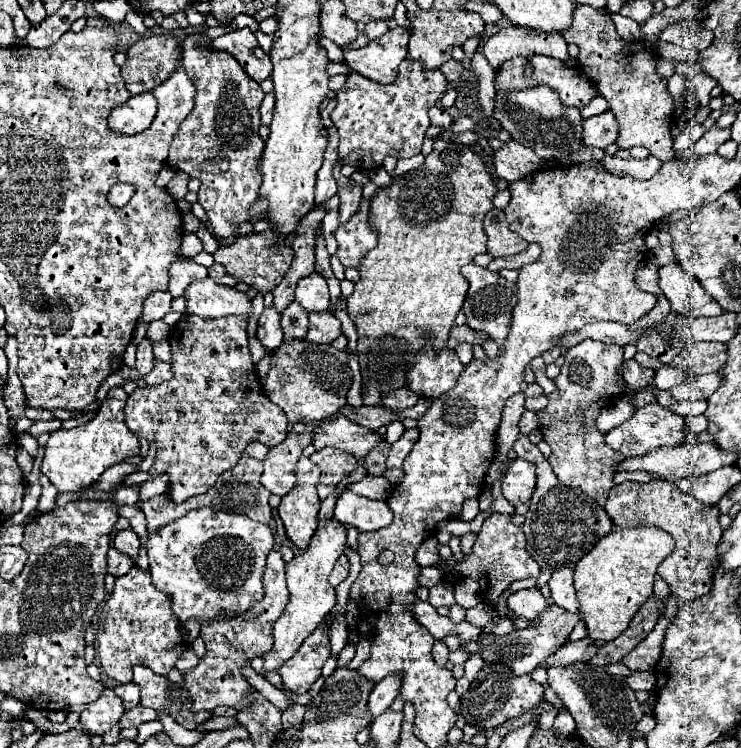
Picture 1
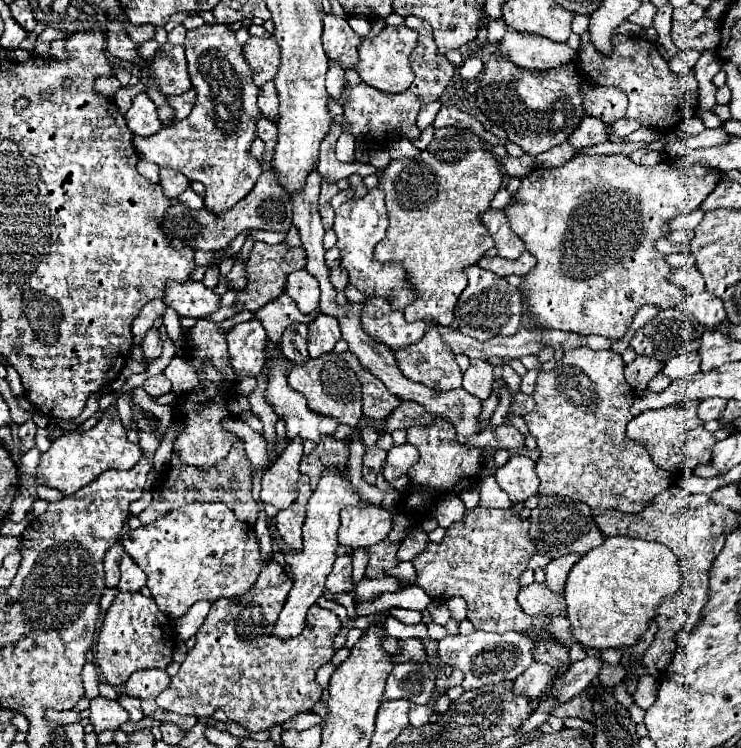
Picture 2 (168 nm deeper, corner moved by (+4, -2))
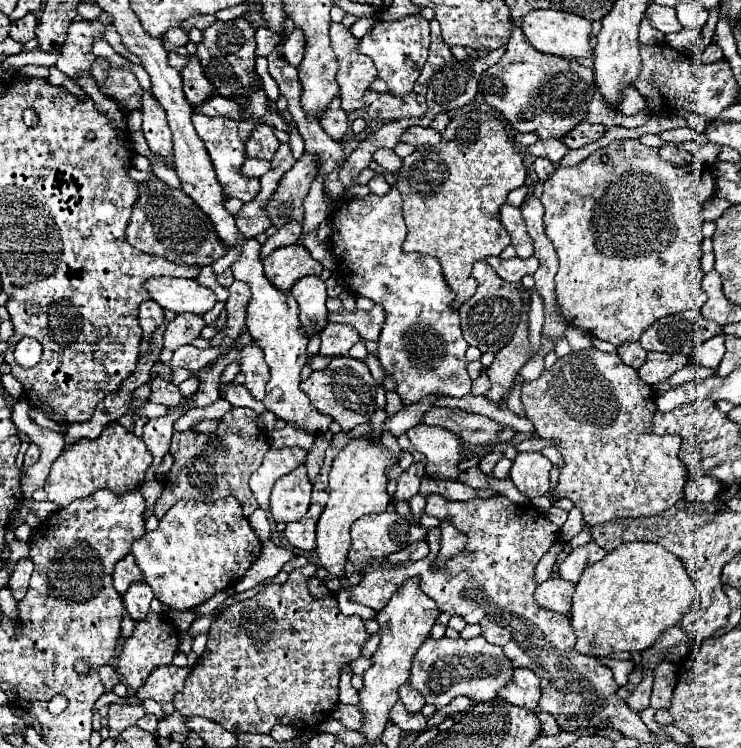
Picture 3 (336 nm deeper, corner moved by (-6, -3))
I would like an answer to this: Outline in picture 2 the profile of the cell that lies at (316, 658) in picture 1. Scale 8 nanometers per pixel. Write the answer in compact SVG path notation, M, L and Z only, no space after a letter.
M270 560L260 572L260 578L252 588L252 594L240 598L240 602L232 602L230 598L220 598L212 602L204 624L196 632L196 646L188 652L178 674L170 678L168 688L158 694L156 704L164 710L182 716L192 714L198 718L210 716L216 708L220 708L226 712L230 720L238 722L240 726L252 732L268 730L270 726L280 724L298 712L312 710L314 702L320 700L322 696L322 688L316 684L314 676L316 670L326 662L330 662L334 654L334 636L340 630L340 620L334 612L314 604L308 611L306 627L302 634L288 642L280 642L280 638L274 636L272 626L286 602L288 590L290 590L290 578L284 574L282 566L276 560Z

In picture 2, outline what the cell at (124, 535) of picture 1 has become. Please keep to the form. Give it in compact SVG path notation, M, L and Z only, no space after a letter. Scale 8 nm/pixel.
M126 552L120 558L120 574L122 574L120 576L120 584L118 584L120 590L138 592L146 584L146 576L144 576L142 568Z

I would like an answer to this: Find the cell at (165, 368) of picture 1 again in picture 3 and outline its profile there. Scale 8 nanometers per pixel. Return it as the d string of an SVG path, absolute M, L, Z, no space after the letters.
M152 379L150 381L152 387L152 395L150 395L150 403L160 403L164 407L176 407L182 401L182 393L178 391L178 387L170 381L164 379Z

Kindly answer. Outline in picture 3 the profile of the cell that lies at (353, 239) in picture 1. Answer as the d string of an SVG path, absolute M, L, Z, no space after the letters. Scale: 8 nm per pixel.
M396 187L386 195L366 195L362 199L346 199L332 213L332 249L342 249L338 255L338 271L350 291L360 297L368 297L374 303L382 305L386 319L378 339L378 361L386 375L394 377L396 393L404 405L418 403L430 393L442 393L450 397L464 397L470 393L470 377L466 373L466 349L468 343L460 331L458 311L452 309L456 295L450 291L444 281L440 261L422 253L404 253L402 243L406 239L406 225L402 219L402 197Z

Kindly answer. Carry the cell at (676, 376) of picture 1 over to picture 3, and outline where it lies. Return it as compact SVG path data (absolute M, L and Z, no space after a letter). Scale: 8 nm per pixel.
M716 335L714 339L704 341L700 347L694 347L690 355L690 361L697 367L718 367L718 363L724 357L724 335Z

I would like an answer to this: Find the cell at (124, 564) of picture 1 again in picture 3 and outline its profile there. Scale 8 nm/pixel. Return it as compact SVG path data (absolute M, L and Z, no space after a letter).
M126 555L122 561L116 563L116 569L114 569L114 587L120 595L124 595L128 591L128 587L132 583L138 583L138 581L144 581L144 575L140 571L140 567L136 565L134 557L132 555Z

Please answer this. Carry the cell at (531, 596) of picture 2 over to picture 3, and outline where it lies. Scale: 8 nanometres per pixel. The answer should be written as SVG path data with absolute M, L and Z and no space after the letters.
M554 577L554 579L546 579L544 583L540 583L536 587L534 599L550 611L568 615L570 603L572 603L572 591L574 591L574 583L564 581L560 577Z

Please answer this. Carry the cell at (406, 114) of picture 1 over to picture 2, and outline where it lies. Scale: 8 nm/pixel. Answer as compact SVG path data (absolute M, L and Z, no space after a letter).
M406 16L404 24L410 26L414 32L418 32L418 44L410 54L410 66L414 72L414 82L408 90L402 94L386 94L382 90L376 90L368 86L366 82L360 84L346 84L344 86L344 128L364 142L370 142L372 146L380 146L386 140L406 138L410 142L416 142L420 138L420 128L416 124L418 112L428 104L442 96L444 88L454 76L454 66L446 60L446 56L440 56L432 38L432 28L426 20L416 16Z

